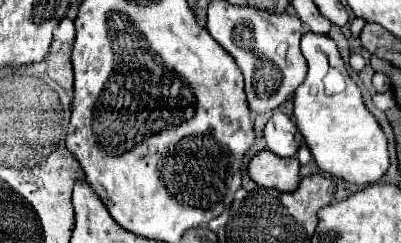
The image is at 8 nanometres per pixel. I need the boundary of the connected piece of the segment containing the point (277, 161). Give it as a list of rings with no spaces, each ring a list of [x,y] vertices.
[[[267,149],[257,153],[247,167],[249,177],[259,187],[271,187],[277,191],[287,191],[287,193],[297,189],[297,185],[301,181],[299,169],[301,169],[301,165],[299,165],[297,157],[283,159]]]

